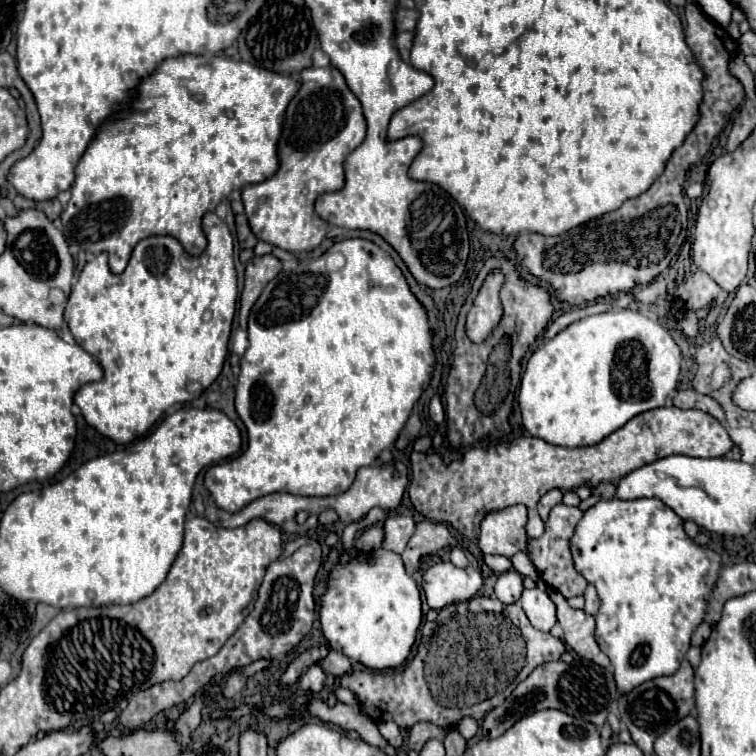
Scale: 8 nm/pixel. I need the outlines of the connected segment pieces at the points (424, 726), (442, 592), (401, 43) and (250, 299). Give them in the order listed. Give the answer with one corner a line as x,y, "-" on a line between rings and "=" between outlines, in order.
416,723
416,725
410,729
406,749
420,751
426,741
430,741
430,739
440,739
440,741
444,741
446,735
448,735
448,729
444,729
444,727
438,727
438,725
434,725
434,723
=
450,561
430,566
422,577
422,589
432,609
472,599
482,587
482,575
474,567
458,569
=
404,31
404,33
400,33
400,35
396,37
396,47
398,47
398,51
400,51
400,55
402,55
404,61
410,59
412,41
414,41
414,33
410,33
410,31
=
264,255
264,257
254,257
246,265
246,275
244,275
244,289
240,295
240,319
248,317
252,305
256,303
258,295
262,293
264,285
278,275
282,269
282,261
276,259
274,255

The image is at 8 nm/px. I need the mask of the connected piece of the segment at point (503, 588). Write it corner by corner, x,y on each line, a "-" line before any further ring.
510,569
506,573
502,573
498,577
498,583
494,587
494,595
502,601
502,603
516,603
520,599
524,591
524,585
522,585
522,575
518,575
518,571

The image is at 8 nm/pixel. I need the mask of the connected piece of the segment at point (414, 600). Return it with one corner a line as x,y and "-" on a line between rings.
352,549
346,551
340,563
330,571
330,583
326,593
322,595
320,623
322,633
334,651
344,653
352,661
358,661
368,669
396,669
408,659
418,635
418,627
422,623
420,591
416,587
416,581
410,575
406,575
398,553
376,549
368,561
358,561
356,549

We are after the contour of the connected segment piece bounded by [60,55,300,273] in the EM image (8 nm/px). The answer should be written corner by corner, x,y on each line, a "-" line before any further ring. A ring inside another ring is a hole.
182,55
176,59
166,59
154,75
146,77
140,87
138,87
138,95
130,105
130,111
120,111
116,113
110,121
106,121
96,137
92,139
92,143
88,145
86,153
82,155
78,167
76,167
76,181
72,185
72,199
66,205
64,213
62,213
62,225
64,225
64,237
68,243
76,243
88,251
88,253
100,253
106,251
110,255
110,269
114,273
122,273
124,267
128,265
130,253
134,249
134,245
150,235
172,235
176,237
182,245
184,251
188,255
202,255
206,249
206,235
202,231
202,217
208,211
214,211
222,201
228,199
228,195
232,191
240,191
246,185
254,185
254,183
262,183
266,179
270,179
278,167
280,167
280,159
278,159
278,139
282,135
282,115
286,113
286,107
290,103
290,99
298,93
300,83
294,81
288,75
282,73
274,73
256,65
250,65
246,61
234,61
230,57
218,57
218,55

